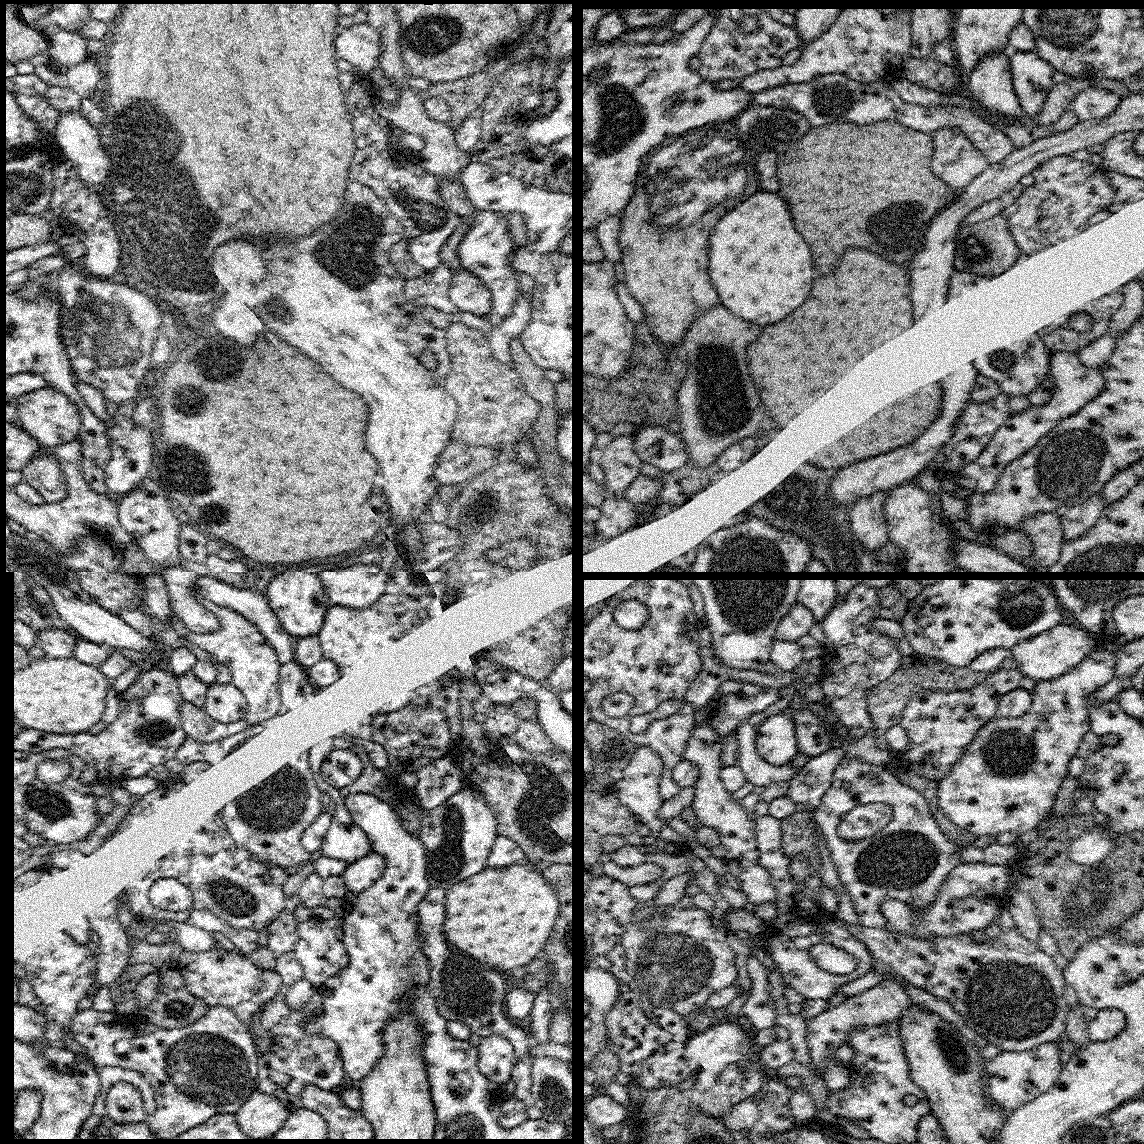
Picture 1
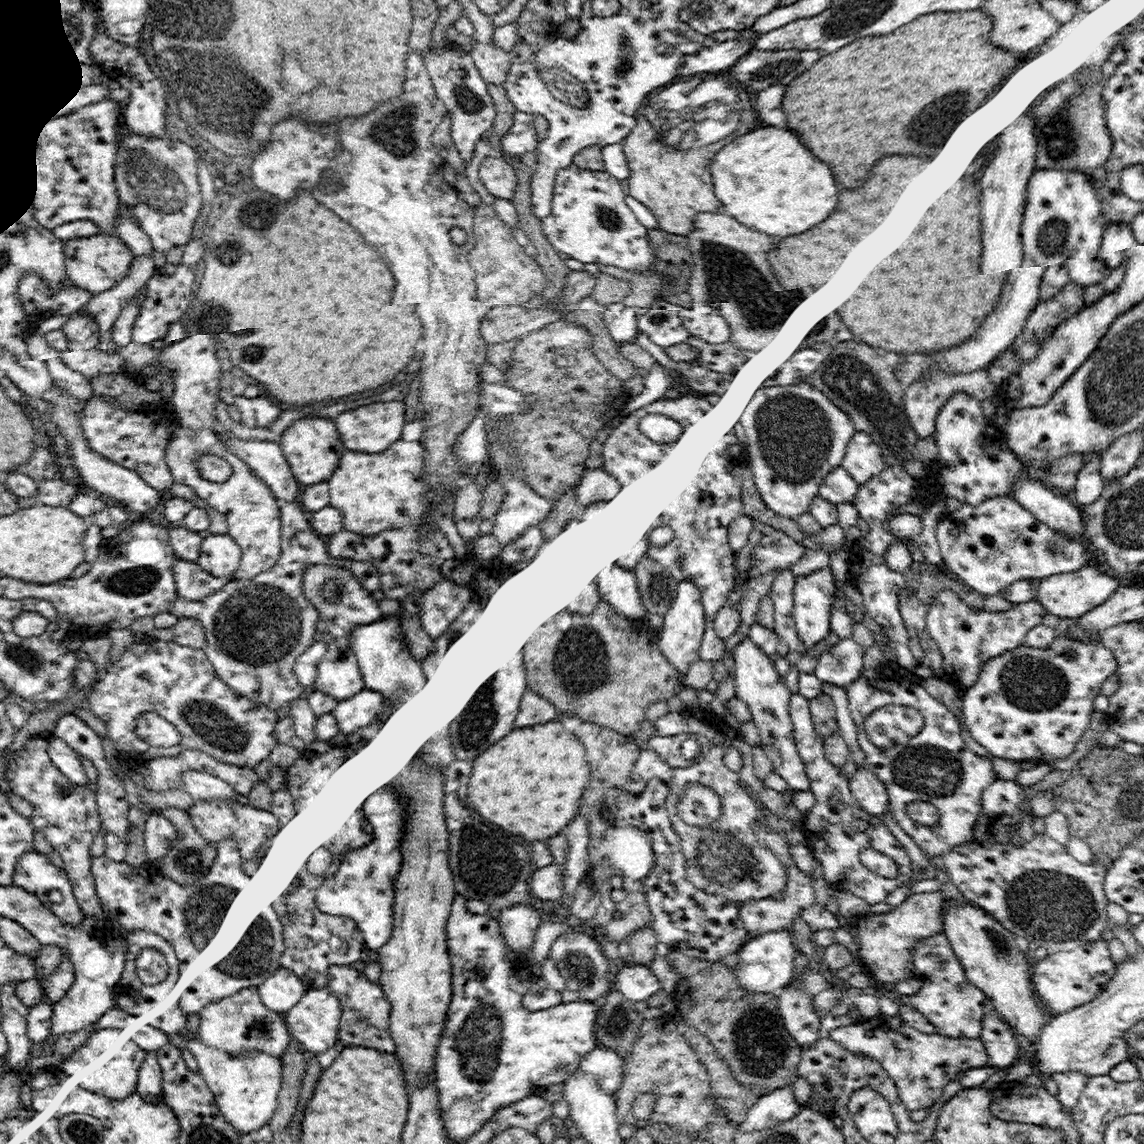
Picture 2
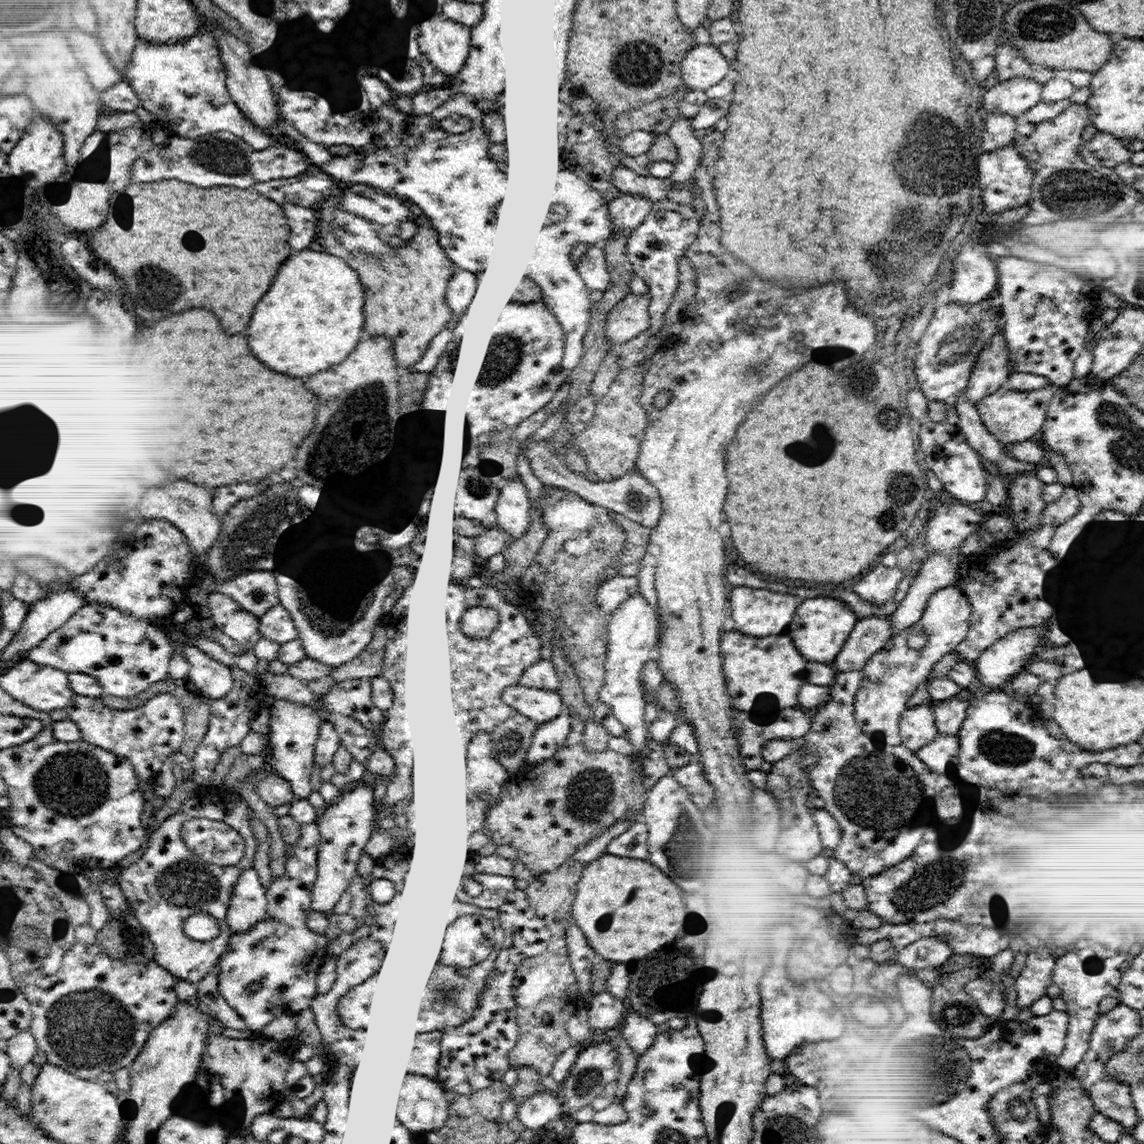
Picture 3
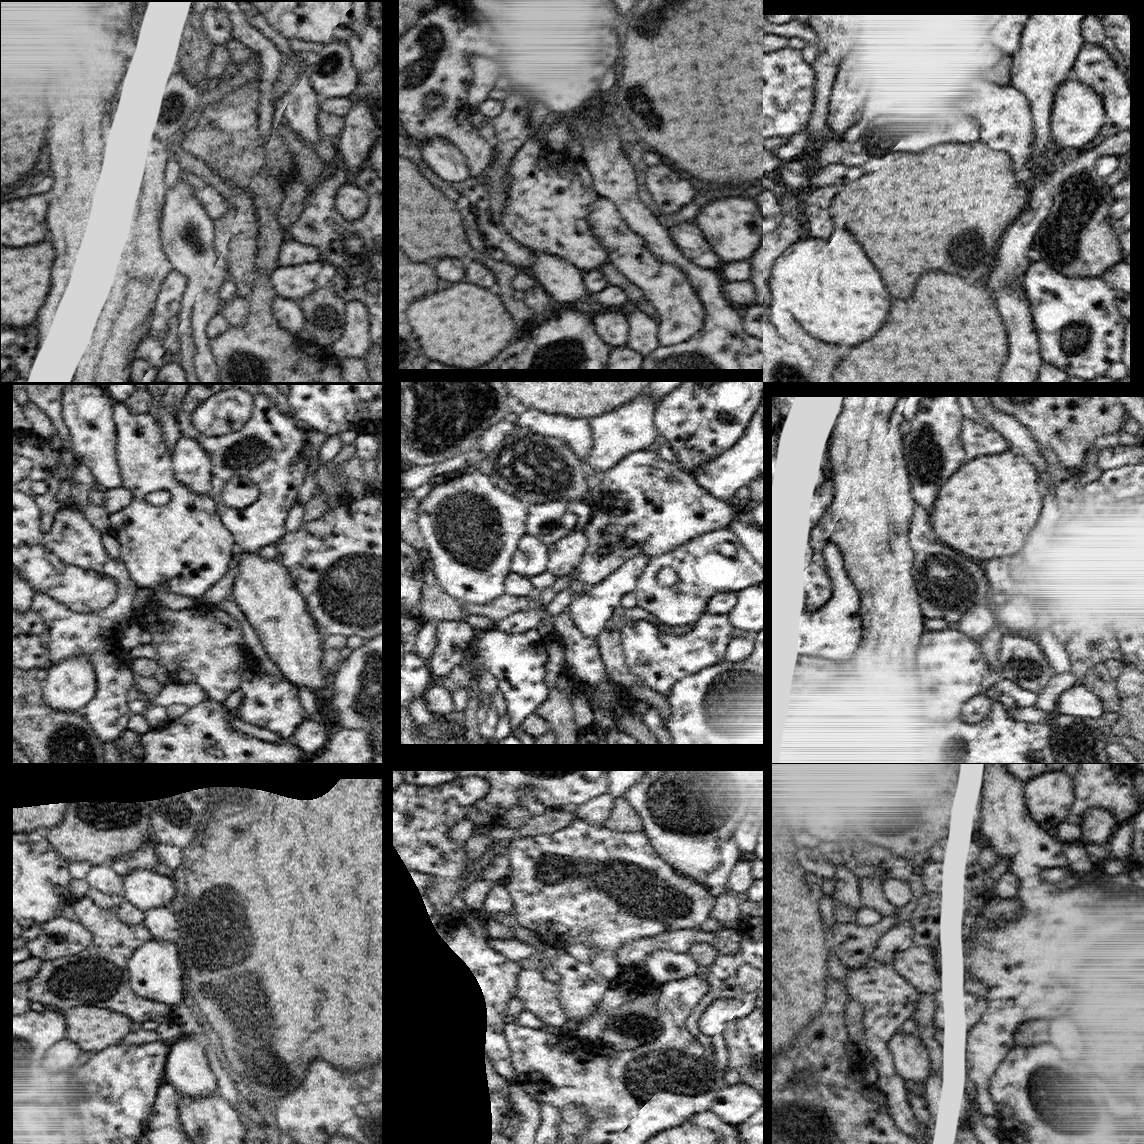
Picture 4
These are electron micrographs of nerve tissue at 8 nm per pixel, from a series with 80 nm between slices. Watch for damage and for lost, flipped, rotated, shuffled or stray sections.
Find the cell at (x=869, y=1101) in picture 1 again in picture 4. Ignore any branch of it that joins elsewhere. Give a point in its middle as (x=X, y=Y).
(x=271, y=702)

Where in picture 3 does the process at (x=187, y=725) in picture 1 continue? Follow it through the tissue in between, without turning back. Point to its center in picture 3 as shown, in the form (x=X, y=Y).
(x=941, y=756)

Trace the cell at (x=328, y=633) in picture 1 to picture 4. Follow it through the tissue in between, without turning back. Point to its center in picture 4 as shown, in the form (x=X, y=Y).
(x=12, y=285)

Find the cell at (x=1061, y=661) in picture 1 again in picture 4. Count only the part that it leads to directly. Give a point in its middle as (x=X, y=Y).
(x=758, y=607)

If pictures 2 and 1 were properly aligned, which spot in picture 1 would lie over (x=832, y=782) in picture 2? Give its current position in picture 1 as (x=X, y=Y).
(x=795, y=887)

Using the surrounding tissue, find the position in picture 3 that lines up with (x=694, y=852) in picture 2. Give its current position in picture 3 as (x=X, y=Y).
(x=475, y=986)

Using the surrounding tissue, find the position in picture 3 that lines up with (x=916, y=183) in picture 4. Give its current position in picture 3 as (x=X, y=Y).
(x=206, y=220)

